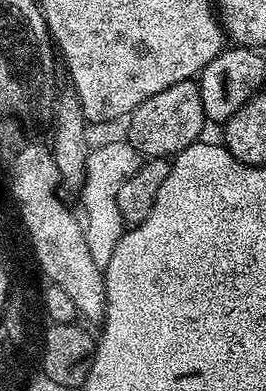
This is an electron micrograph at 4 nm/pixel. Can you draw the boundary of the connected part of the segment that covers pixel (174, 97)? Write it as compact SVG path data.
M195 80L176 83L166 91L160 91L139 105L129 114L130 129L127 140L141 156L169 158L181 153L186 147L201 138L206 118L199 94L199 84Z

